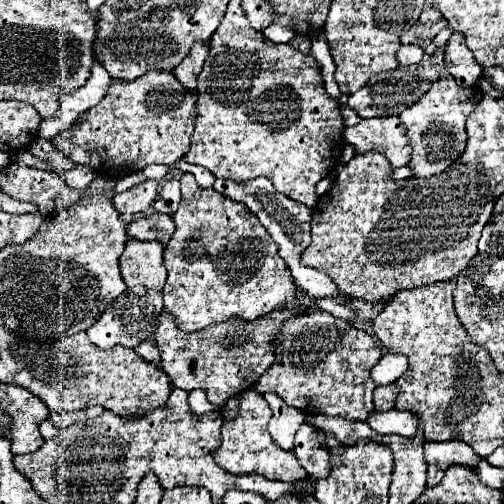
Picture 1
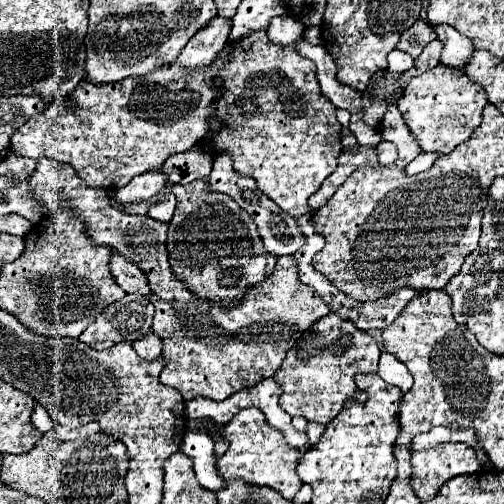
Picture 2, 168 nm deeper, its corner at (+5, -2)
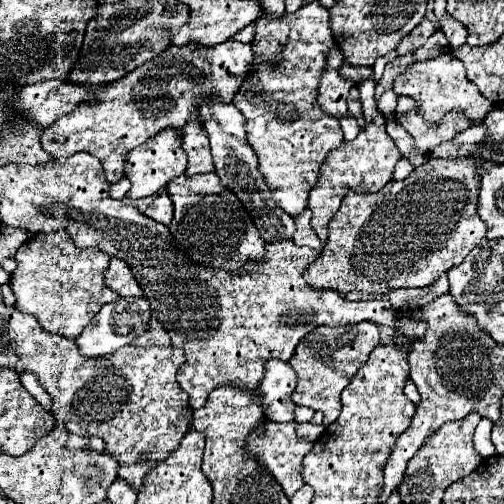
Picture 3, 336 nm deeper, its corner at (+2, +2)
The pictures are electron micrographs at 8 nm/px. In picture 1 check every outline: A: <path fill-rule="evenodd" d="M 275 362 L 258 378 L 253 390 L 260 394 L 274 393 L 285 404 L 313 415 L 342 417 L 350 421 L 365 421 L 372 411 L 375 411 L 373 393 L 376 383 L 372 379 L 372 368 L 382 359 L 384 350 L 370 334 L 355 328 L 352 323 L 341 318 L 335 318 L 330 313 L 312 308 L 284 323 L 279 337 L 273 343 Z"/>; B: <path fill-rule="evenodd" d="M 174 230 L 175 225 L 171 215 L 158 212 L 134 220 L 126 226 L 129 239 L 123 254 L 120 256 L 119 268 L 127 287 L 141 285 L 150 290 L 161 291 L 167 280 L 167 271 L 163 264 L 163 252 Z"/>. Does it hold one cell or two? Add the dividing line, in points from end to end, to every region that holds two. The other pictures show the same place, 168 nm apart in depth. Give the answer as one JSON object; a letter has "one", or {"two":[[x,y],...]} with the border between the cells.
{"A":"one","B":{"two":[[129,239],[153,240],[164,245]]}}

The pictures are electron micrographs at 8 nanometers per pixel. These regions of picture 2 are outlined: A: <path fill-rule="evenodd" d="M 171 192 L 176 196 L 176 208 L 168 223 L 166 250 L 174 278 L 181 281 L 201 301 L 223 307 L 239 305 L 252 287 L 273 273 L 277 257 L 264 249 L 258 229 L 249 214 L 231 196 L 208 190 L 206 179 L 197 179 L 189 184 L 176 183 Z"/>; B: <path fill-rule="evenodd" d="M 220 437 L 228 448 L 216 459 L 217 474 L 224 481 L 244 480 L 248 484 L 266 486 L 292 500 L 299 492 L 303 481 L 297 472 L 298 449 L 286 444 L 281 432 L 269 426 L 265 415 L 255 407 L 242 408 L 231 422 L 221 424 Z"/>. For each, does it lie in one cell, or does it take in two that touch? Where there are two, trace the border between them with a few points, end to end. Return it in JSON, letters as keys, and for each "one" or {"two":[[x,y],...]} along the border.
{"A":"one","B":"one"}

